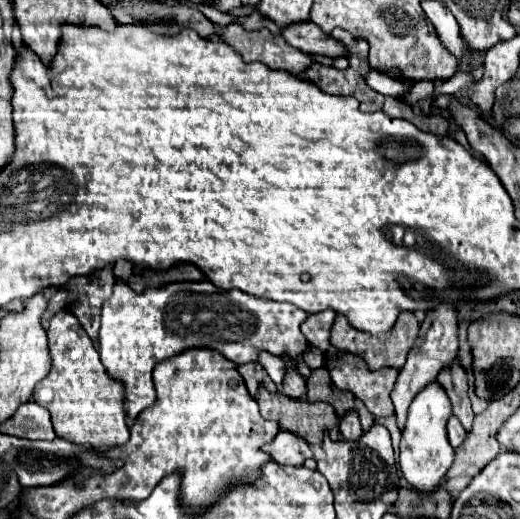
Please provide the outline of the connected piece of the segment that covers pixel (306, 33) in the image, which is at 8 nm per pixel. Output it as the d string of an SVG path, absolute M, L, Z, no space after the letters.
M315 23L289 25L283 29L283 37L289 45L293 45L295 49L309 53L309 55L325 55L331 59L349 57L347 47L343 47L343 43L331 39L331 35L321 31Z

